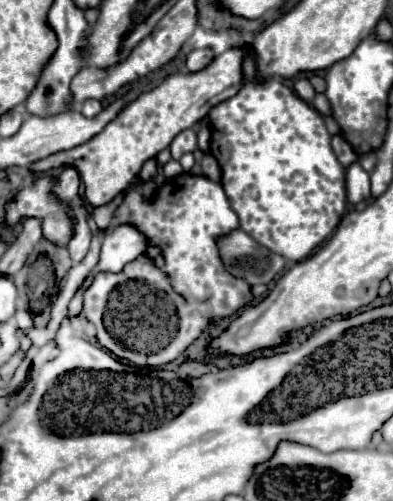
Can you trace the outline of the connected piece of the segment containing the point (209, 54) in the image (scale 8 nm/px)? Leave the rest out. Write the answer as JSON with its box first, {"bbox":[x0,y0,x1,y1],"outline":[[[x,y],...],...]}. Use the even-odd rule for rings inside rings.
{"bbox":[186,48,214,72],"outline":[[[194,48],[190,54],[188,54],[188,60],[186,60],[186,66],[190,72],[198,72],[202,68],[206,68],[214,58],[214,52],[210,48]]]}

